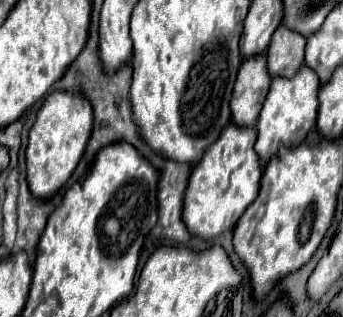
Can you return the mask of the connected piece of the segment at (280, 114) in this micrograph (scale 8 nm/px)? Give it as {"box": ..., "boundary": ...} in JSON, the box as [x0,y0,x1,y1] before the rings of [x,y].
{"box":[254,65,320,163],"boundary":[[[302,65],[302,69],[298,69],[298,73],[292,79],[272,77],[270,93],[264,101],[264,107],[260,111],[258,125],[256,125],[258,141],[254,149],[262,159],[262,163],[266,163],[276,155],[278,145],[296,147],[308,135],[308,131],[314,129],[316,117],[318,117],[318,91],[320,91],[320,79],[306,65]]]}

